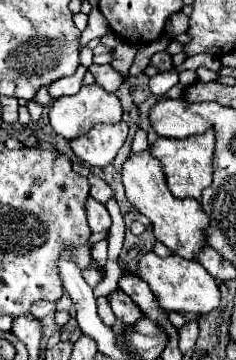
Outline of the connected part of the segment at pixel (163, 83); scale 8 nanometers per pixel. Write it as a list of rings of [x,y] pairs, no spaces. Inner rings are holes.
[[[163,72],[163,74],[155,74],[151,80],[149,80],[149,90],[151,94],[155,96],[163,96],[171,86],[175,86],[179,82],[179,76],[177,72]]]

